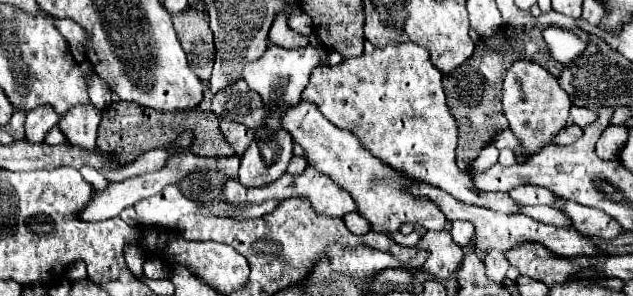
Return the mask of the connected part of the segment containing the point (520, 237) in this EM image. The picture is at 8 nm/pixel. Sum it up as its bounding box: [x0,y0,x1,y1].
[411,182,593,256]

